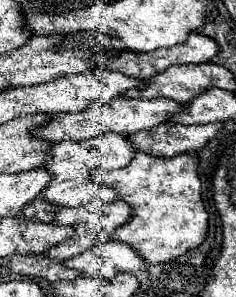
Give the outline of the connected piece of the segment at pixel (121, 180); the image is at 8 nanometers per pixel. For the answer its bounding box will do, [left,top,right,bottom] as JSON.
[92,151,208,263]

